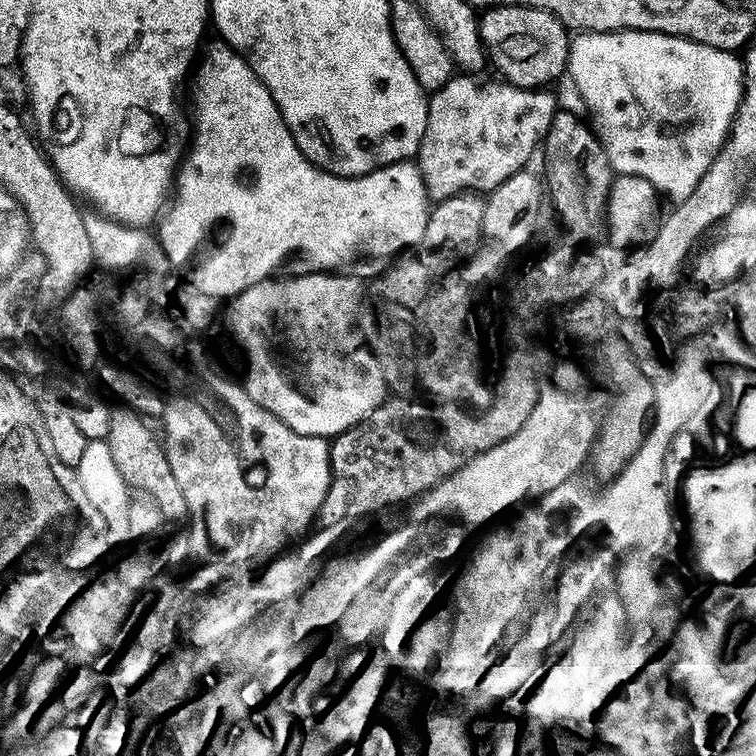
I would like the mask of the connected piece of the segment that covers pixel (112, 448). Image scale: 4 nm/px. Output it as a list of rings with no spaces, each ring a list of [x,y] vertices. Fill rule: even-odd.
[[[131,407],[111,409],[108,418],[108,434],[106,443],[108,453],[118,470],[118,474],[129,489],[137,488],[152,501],[165,521],[185,519],[188,516],[186,498],[182,498],[182,486],[174,478],[174,470],[170,470],[170,462],[166,462],[161,441],[143,424],[141,413]]]

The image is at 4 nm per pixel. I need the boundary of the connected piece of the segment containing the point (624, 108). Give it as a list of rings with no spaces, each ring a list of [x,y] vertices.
[[[580,32],[577,37],[570,44],[567,71],[570,76],[572,72],[576,92],[588,107],[591,127],[600,137],[613,173],[646,178],[661,197],[669,196],[672,202],[690,198],[694,186],[698,186],[700,181],[698,168],[668,168],[670,108],[678,108],[682,102],[688,102],[700,90],[704,78],[708,78],[712,82],[722,82],[726,108],[730,108],[730,119],[735,118],[740,100],[744,97],[745,61],[737,53],[723,52],[721,48],[661,32]]]

